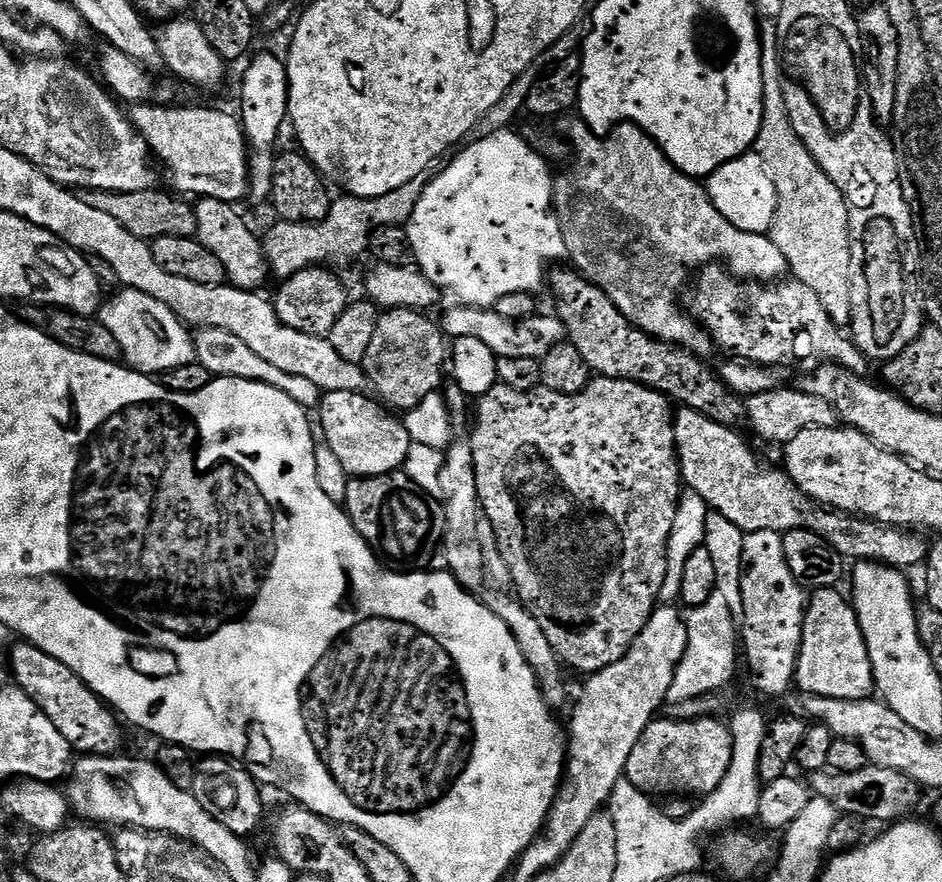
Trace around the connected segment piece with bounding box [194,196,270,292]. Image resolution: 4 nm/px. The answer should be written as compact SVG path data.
M209 196L197 199L194 204L196 210L196 235L195 239L202 242L202 246L206 246L206 250L210 250L210 254L214 254L214 258L218 258L218 262L222 262L222 270L226 270L228 275L227 283L234 288L240 288L243 292L255 292L263 289L263 284L270 280L270 271L267 264L267 258L264 257L261 237L255 236L248 229L246 221L240 217L239 207L236 204L227 204L218 198L210 198Z

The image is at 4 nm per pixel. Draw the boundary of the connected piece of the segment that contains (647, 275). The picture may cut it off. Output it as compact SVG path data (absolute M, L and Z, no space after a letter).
M579 118L573 120L574 122L569 126L568 132L566 131L566 136L570 141L570 152L574 159L567 165L569 168L561 176L559 173L552 181L552 203L556 217L560 223L562 238L566 242L566 250L568 251L567 259L571 261L576 271L581 272L587 280L591 280L592 283L597 284L610 298L610 302L614 302L614 306L618 306L620 313L638 330L642 330L659 340L664 340L668 344L676 344L679 348L686 348L690 352L695 352L701 358L707 357L707 352L710 350L713 351L714 348L714 341L711 335L687 311L684 311L685 313L676 312L680 308L680 300L676 297L676 291L683 286L684 279L688 276L688 271L691 268L693 270L699 270L713 262L719 262L732 275L739 276L741 281L776 282L789 271L788 262L782 256L782 250L778 250L778 246L774 246L771 235L762 232L738 230L738 226L726 222L726 218L722 218L722 214L718 214L714 202L708 197L707 187L699 179L688 176L684 172L679 172L668 161L664 151L656 145L654 138L650 138L650 134L643 132L637 124L617 124L611 132L597 134L589 130L583 120Z

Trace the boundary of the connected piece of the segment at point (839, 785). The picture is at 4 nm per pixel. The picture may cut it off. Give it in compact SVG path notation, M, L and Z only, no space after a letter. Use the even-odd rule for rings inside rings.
M869 763L862 770L854 770L854 774L825 770L813 772L810 776L810 788L815 795L826 798L835 806L837 813L858 816L865 822L871 820L888 820L884 822L899 822L911 817L920 800L921 785L911 780L898 770L883 768Z

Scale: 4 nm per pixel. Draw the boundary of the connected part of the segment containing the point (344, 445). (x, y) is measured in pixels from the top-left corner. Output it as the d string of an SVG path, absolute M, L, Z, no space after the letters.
M338 390L325 392L320 397L318 415L324 427L323 443L334 450L334 455L352 478L401 471L413 443L403 419L389 411L379 399L369 396L364 392Z

